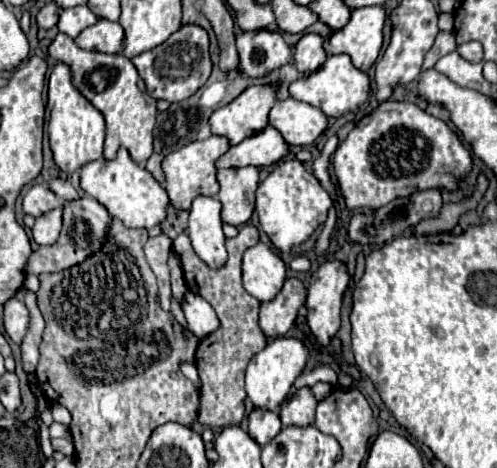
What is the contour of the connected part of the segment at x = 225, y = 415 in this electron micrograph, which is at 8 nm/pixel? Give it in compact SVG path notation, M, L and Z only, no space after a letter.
M244 225L234 239L226 239L226 249L228 259L222 271L210 271L210 267L204 267L204 263L196 257L192 243L186 233L180 233L174 241L170 241L166 235L150 237L148 243L144 245L144 255L148 265L152 267L156 279L158 279L158 289L160 289L160 305L162 309L168 309L172 301L172 291L170 291L170 271L166 265L170 249L180 257L182 269L186 273L186 283L188 289L202 295L218 313L220 317L220 329L202 339L196 351L196 367L202 379L202 393L200 393L200 417L198 421L202 425L208 425L212 429L216 427L230 427L230 425L240 425L244 417L244 401L246 401L246 391L244 391L244 371L250 359L260 353L268 339L258 327L258 309L260 301L248 295L242 287L242 253L248 247L254 247L258 243L258 229L254 225Z

